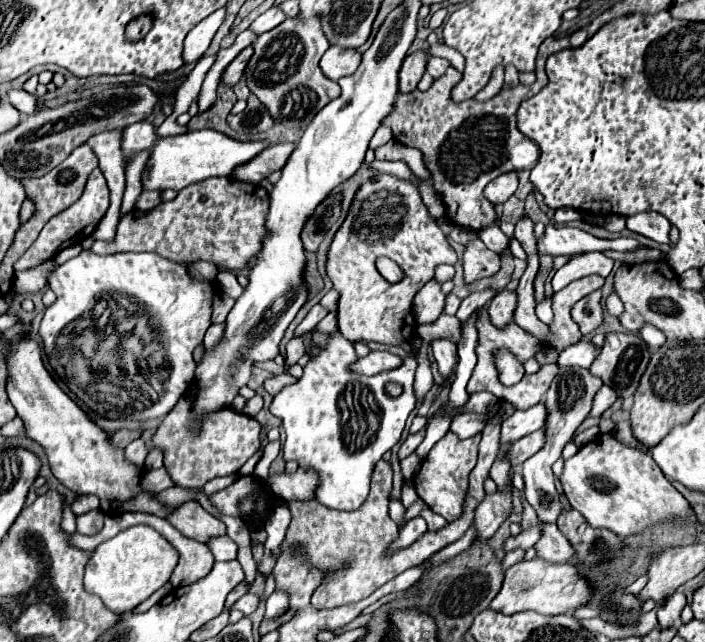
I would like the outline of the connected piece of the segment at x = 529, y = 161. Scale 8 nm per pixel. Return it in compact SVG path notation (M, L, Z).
M569 36L546 39L537 56L537 80L531 86L515 86L501 90L489 102L465 100L455 104L451 100L451 88L462 78L462 73L449 68L441 78L433 82L427 92L415 90L411 94L399 94L395 108L383 118L383 124L393 130L395 140L405 146L419 148L425 156L427 168L433 172L433 188L443 196L449 218L465 228L481 230L495 222L495 208L483 198L487 182L503 172L531 170L539 160L539 148L531 138L525 138L517 128L519 104L541 88L547 86L545 62L551 54L571 47Z

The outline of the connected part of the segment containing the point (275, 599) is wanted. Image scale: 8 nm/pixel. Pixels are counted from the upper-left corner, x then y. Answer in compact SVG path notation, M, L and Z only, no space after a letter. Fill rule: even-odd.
M275 590L275 592L271 594L271 598L266 600L264 618L272 619L284 614L288 609L288 601L288 594L285 594L285 592L277 592L277 590Z

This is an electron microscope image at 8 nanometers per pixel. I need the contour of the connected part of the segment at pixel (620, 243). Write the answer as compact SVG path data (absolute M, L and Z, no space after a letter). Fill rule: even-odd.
M553 224L547 226L545 234L537 240L537 252L539 256L549 254L549 256L573 256L579 252L587 250L597 250L597 252L607 252L607 250L635 250L639 246L637 240L633 238L597 238L589 232L583 232L579 228L563 226L555 228Z

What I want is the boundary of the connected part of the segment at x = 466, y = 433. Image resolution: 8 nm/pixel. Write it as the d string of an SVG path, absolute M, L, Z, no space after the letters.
M453 422L451 424L451 432L455 432L459 438L469 438L469 436L475 436L479 430L479 424L477 422Z

